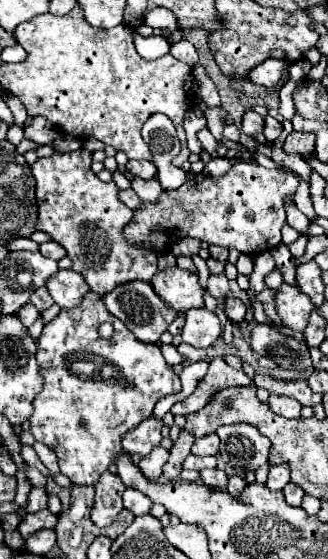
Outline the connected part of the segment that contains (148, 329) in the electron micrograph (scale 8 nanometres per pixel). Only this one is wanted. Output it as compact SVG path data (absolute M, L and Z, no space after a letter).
M143 280L117 284L111 292L103 294L103 302L111 310L111 314L115 318L119 318L135 334L135 338L141 340L141 342L159 342L161 334L167 330L167 326L178 315L177 312L171 312L169 306L165 306L165 302L157 300L149 282L143 282Z

